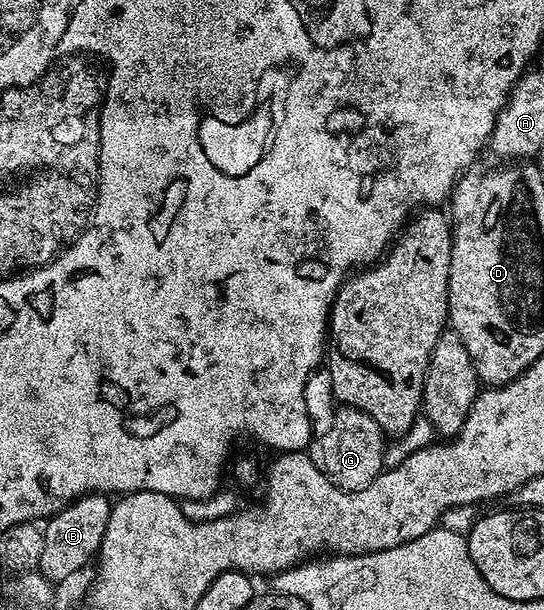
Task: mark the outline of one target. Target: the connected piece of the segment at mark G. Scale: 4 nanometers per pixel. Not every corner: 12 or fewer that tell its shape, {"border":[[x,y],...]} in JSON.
{"border":[[337,408],[306,452],[332,485],[357,493],[383,472],[386,435]]}

